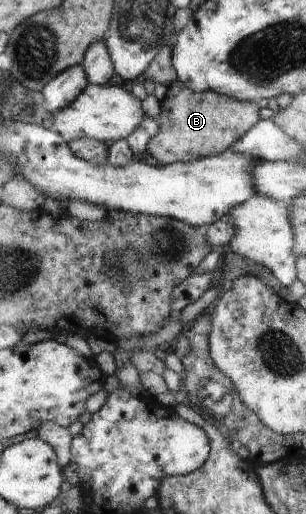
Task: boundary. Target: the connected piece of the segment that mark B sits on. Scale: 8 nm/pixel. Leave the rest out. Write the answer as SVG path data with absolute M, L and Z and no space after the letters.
M179 79L167 87L167 94L160 102L159 132L147 144L147 154L151 154L155 160L164 165L171 163L195 161L208 156L217 156L227 149L231 149L249 129L255 128L259 120L259 108L257 103L245 102L235 98L229 98L213 91L197 93L185 86Z

